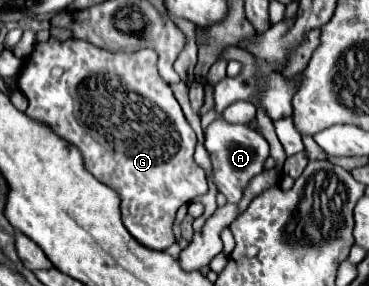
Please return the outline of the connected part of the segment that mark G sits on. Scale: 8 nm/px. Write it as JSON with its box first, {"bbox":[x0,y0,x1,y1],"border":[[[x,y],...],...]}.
{"bbox":[16,38,208,250],"border":[[[50,38],[32,48],[16,82],[20,92],[28,98],[26,116],[46,124],[54,134],[60,134],[62,140],[76,146],[82,154],[84,168],[94,174],[96,180],[118,192],[126,230],[140,244],[152,250],[166,250],[174,244],[172,222],[178,208],[206,194],[208,184],[204,170],[192,158],[196,134],[186,122],[170,86],[160,78],[158,70],[154,72],[154,80],[148,80],[150,70],[130,72],[128,58],[130,54],[126,52],[110,52],[76,38],[64,42]]]}

